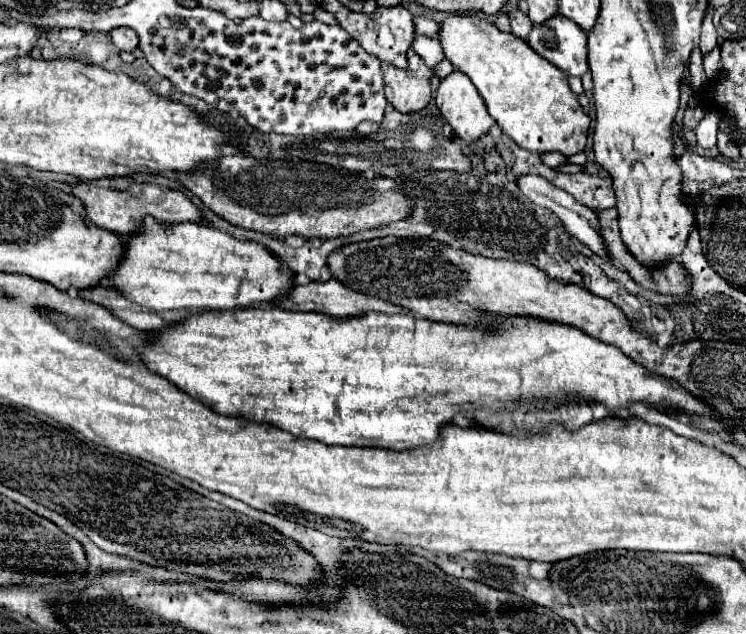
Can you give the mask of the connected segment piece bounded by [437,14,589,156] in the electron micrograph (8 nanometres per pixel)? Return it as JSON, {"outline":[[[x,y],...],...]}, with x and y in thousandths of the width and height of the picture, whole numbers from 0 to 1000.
{"outline":[[[639,22],[629,25],[599,25],[586,54],[591,76],[597,82],[597,91],[621,117],[631,123],[642,148],[647,151],[655,180],[661,189],[672,199],[672,205],[688,218],[698,233],[714,237],[714,240],[755,240],[757,246],[768,246],[773,240],[784,237],[787,211],[790,211],[790,183],[782,177],[773,151],[765,145],[760,132],[760,117],[755,110],[747,110],[739,98],[731,98],[704,63],[693,60],[690,54],[672,50],[664,38],[642,28]]]}

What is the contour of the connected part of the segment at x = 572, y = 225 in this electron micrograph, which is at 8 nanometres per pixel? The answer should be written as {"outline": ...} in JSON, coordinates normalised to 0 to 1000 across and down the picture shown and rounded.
{"outline":[[[706,274],[706,278],[696,281],[693,290],[696,290],[696,300],[698,300],[714,322],[728,325],[728,328],[739,331],[741,338],[747,338],[749,347],[757,353],[757,363],[760,363],[768,375],[773,375],[779,385],[784,385],[787,391],[792,391],[795,401],[800,401],[800,404],[806,404],[811,413],[816,413],[816,407],[811,407],[811,388],[806,388],[806,366],[800,363],[800,356],[803,356],[803,350],[800,350],[800,331],[795,331],[795,328],[790,328],[790,325],[784,325],[784,322],[776,322],[765,306],[760,306],[757,300],[744,297],[739,287],[733,287],[733,284],[725,281],[725,278],[717,278],[717,274]]]}

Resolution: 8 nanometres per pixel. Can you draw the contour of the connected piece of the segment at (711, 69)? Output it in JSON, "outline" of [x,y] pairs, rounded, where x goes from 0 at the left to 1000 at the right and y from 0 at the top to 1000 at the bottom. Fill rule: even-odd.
{"outline":[[[962,69],[953,82],[942,90],[942,104],[945,115],[950,125],[960,123],[966,114],[965,71]]]}

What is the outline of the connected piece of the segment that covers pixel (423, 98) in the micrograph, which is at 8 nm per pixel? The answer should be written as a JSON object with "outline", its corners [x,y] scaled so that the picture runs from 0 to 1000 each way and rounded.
{"outline":[[[554,76],[546,79],[546,98],[548,104],[543,110],[529,107],[519,98],[511,101],[516,126],[516,155],[540,180],[562,177],[575,164],[578,155],[575,123],[580,120],[578,107],[570,104],[567,91],[556,85]]]}

